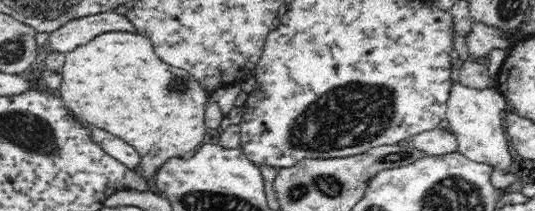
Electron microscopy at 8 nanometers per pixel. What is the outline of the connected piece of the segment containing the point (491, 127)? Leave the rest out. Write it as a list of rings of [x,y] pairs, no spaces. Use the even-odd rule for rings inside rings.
[[[461,82],[452,86],[446,104],[448,124],[457,140],[457,147],[460,154],[468,160],[478,164],[487,164],[493,169],[510,173],[512,168],[512,154],[508,139],[504,134],[502,125],[502,110],[506,110],[505,98],[496,90],[478,89],[474,90]]]

